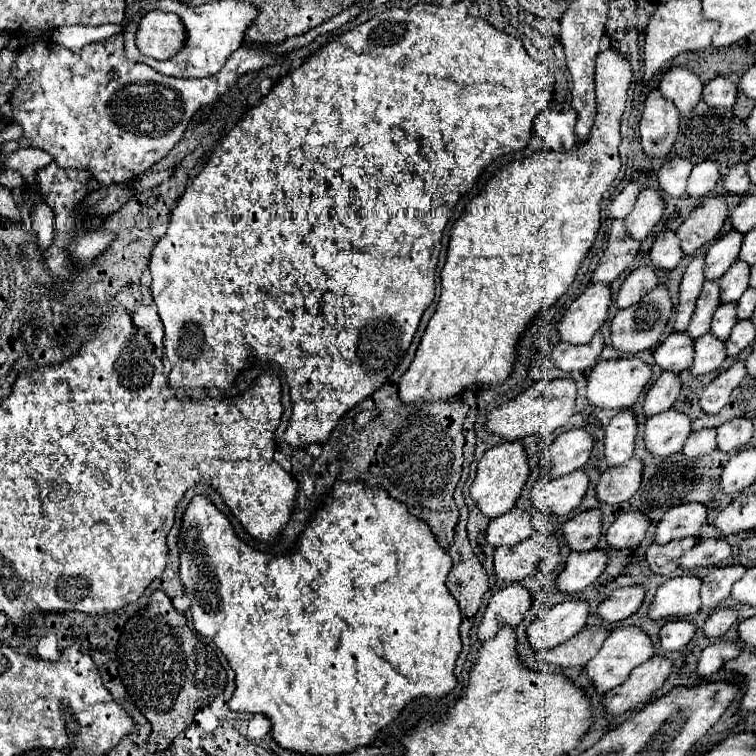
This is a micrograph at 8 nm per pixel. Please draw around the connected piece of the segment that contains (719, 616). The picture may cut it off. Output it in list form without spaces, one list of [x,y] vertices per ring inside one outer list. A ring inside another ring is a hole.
[[[727,607],[727,609],[715,609],[711,615],[709,615],[709,619],[705,621],[705,625],[703,625],[703,631],[705,631],[705,635],[709,637],[709,639],[713,639],[713,637],[723,637],[729,629],[731,629],[731,625],[737,621],[737,609],[731,609],[731,607]]]

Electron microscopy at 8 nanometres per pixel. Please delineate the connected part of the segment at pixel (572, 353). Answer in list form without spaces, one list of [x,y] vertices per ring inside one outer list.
[[[595,333],[593,341],[589,345],[569,345],[569,343],[561,341],[553,349],[551,359],[555,361],[555,365],[561,371],[567,371],[567,373],[569,371],[585,371],[585,369],[591,369],[599,361],[603,347],[605,347],[603,335]]]

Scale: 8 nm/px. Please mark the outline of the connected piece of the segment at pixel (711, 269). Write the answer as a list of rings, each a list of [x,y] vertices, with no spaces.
[[[731,229],[727,235],[717,239],[705,255],[705,277],[707,279],[719,279],[735,261],[739,255],[743,243],[743,233],[737,233]]]

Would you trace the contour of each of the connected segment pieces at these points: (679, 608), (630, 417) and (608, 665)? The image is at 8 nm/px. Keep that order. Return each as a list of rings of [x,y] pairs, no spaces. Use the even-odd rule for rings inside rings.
[[[681,573],[675,579],[663,583],[649,607],[651,619],[685,617],[701,609],[701,577],[695,573]]]
[[[627,409],[617,413],[605,429],[605,457],[609,467],[621,465],[633,455],[637,435],[637,415]]]
[[[627,625],[627,627],[617,627],[603,643],[601,651],[587,663],[587,675],[591,677],[591,681],[595,683],[595,689],[599,693],[607,693],[609,689],[621,685],[631,669],[635,669],[637,665],[645,663],[647,659],[651,659],[655,655],[655,647],[653,647],[653,641],[649,639],[649,635],[639,629],[639,627],[633,627],[633,625]]]

